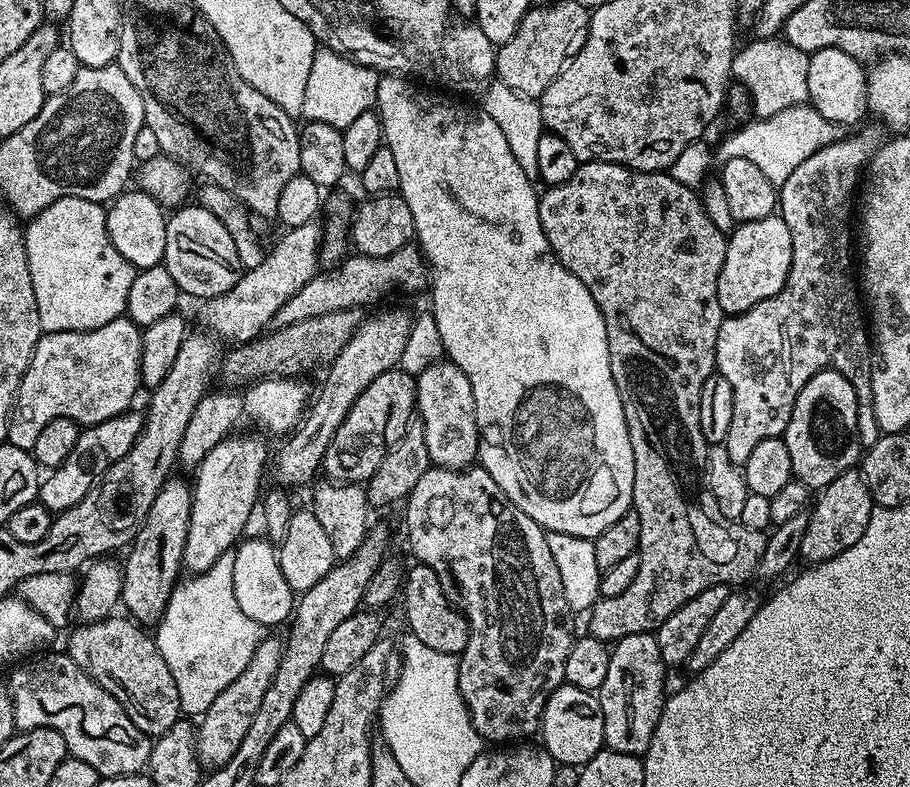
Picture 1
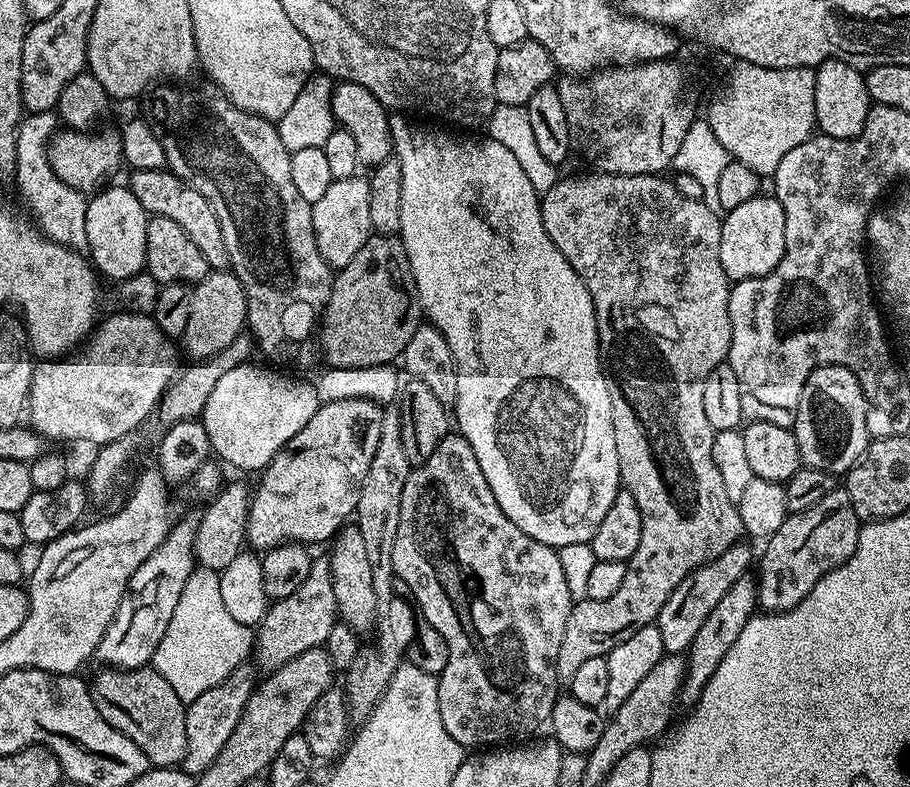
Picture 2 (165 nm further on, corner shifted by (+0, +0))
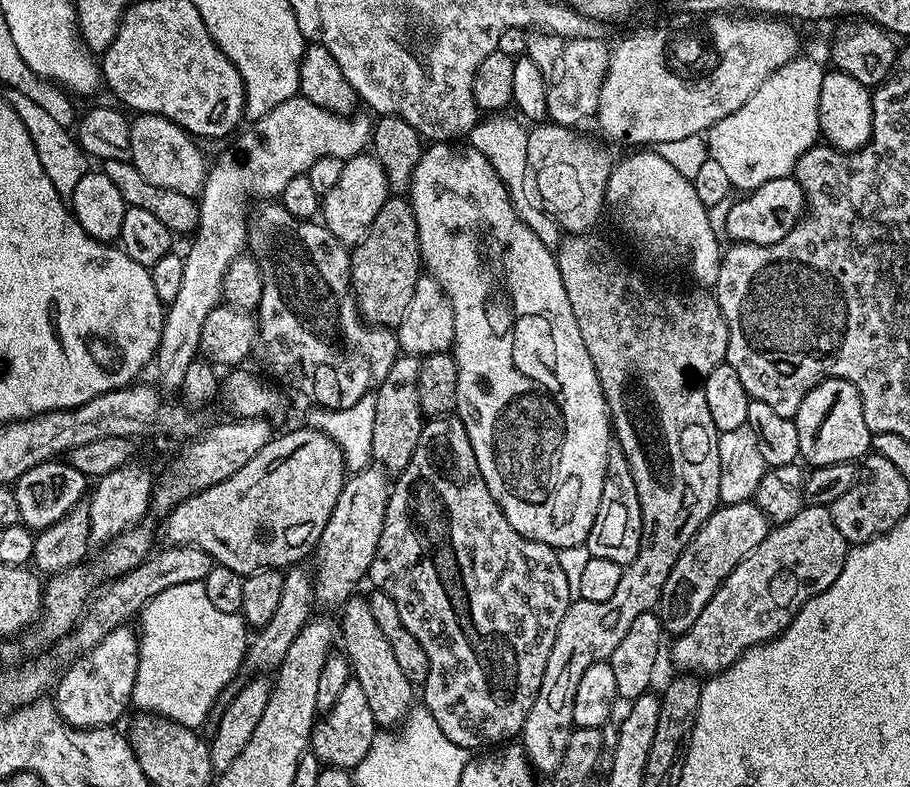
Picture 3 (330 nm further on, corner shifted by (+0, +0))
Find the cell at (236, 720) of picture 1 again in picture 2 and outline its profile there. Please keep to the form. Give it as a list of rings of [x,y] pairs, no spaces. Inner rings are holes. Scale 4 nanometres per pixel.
[[[313,559],[306,582],[302,582],[302,586],[298,586],[298,590],[294,590],[290,598],[275,601],[260,621],[254,636],[255,663],[265,673],[274,672],[286,662],[290,662],[290,658],[306,654],[306,650],[311,648],[327,645],[330,630],[337,623],[330,566],[327,559]]]

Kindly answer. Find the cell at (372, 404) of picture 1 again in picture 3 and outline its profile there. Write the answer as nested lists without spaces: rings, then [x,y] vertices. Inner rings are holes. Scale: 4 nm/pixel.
[[[301,426],[301,428],[294,429],[293,432],[284,432],[281,436],[280,433],[273,435],[268,444],[262,446],[262,450],[258,450],[258,454],[254,454],[254,458],[250,458],[250,462],[246,462],[246,466],[242,466],[242,470],[238,470],[238,474],[230,474],[230,478],[210,486],[205,492],[196,492],[193,496],[188,496],[180,501],[171,512],[167,513],[165,520],[168,521],[164,524],[164,536],[168,539],[169,545],[200,548],[205,554],[211,556],[219,567],[228,568],[237,574],[251,574],[259,572],[262,568],[287,570],[304,562],[307,556],[309,559],[313,555],[317,542],[322,538],[322,530],[326,530],[326,522],[330,522],[330,514],[334,514],[334,502],[338,502],[338,494],[342,494],[345,479],[344,455],[338,445],[329,436],[319,432],[317,428]]]

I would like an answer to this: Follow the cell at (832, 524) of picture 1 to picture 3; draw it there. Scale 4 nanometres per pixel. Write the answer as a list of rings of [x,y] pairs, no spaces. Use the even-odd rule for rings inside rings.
[[[805,506],[794,518],[785,524],[777,524],[754,546],[754,550],[720,583],[714,598],[706,602],[706,610],[698,614],[698,622],[690,626],[688,632],[675,637],[672,643],[672,664],[684,674],[715,674],[725,672],[736,659],[748,648],[756,644],[764,644],[775,636],[781,636],[790,626],[790,622],[802,610],[810,598],[822,594],[842,574],[842,566],[846,562],[849,550],[848,541],[838,534],[838,526],[834,526],[831,507]]]

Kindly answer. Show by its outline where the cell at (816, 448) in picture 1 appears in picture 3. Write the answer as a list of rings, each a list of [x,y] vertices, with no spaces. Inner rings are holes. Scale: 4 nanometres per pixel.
[[[823,380],[814,386],[806,394],[794,419],[798,426],[800,455],[805,465],[833,464],[847,460],[856,462],[869,455],[872,448],[874,433],[866,426],[860,391],[849,380]]]

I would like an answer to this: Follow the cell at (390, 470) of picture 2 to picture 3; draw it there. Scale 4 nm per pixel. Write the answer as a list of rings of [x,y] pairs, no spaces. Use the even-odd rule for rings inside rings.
[[[407,354],[397,356],[394,366],[390,366],[390,374],[386,374],[386,378],[374,393],[376,401],[374,402],[372,460],[382,466],[388,474],[398,474],[410,462],[414,454],[414,446],[418,446],[418,438],[426,423],[422,406],[418,406],[420,362],[419,356]]]

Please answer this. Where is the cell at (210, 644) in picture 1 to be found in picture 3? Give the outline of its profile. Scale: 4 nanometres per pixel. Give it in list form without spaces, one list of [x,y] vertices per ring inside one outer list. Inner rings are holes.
[[[182,582],[182,586],[170,586],[166,590],[162,590],[162,594],[158,594],[153,600],[149,600],[146,607],[141,608],[138,613],[138,621],[140,620],[140,628],[138,627],[138,668],[136,677],[134,678],[134,688],[132,690],[133,709],[139,710],[144,714],[155,714],[165,716],[167,720],[172,720],[176,724],[181,724],[193,730],[200,730],[200,727],[208,720],[208,715],[212,712],[212,707],[216,704],[216,699],[224,692],[224,687],[231,682],[236,676],[236,671],[241,671],[244,662],[244,652],[248,648],[250,639],[249,629],[244,623],[243,616],[232,610],[225,610],[221,605],[210,602],[210,594],[208,593],[208,585],[204,582]]]

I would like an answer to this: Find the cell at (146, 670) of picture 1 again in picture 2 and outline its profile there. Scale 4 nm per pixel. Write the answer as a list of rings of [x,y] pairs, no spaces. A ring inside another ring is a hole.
[[[151,666],[143,668],[110,668],[90,680],[90,691],[98,714],[146,754],[149,765],[171,768],[179,765],[186,754],[185,701],[174,694],[174,686]]]

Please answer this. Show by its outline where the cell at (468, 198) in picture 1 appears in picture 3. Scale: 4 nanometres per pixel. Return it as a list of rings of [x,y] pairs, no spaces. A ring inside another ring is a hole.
[[[460,142],[429,143],[420,153],[420,161],[412,175],[410,189],[423,267],[442,286],[454,310],[452,348],[458,366],[458,402],[455,415],[460,417],[462,426],[466,426],[470,446],[474,446],[474,458],[478,458],[478,470],[482,470],[482,478],[494,502],[498,502],[506,522],[510,522],[510,526],[514,526],[518,534],[548,544],[551,548],[559,550],[578,546],[587,541],[590,530],[594,526],[604,481],[610,476],[608,472],[608,440],[610,444],[608,404],[604,401],[602,386],[594,370],[594,362],[590,354],[586,354],[582,334],[578,334],[578,322],[574,322],[574,310],[570,310],[570,298],[566,298],[566,286],[562,286],[562,274],[556,265],[553,249],[551,247],[548,249],[546,246],[548,244],[517,215],[512,207],[512,199],[508,195],[507,187],[500,181],[494,166],[478,149],[473,146],[463,148],[462,145],[463,143]]]

